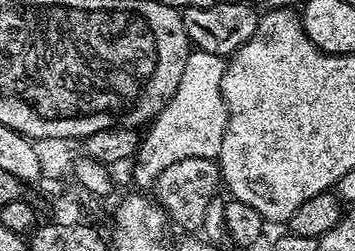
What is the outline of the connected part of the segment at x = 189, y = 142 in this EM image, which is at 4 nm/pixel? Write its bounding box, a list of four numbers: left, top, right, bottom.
[131,50,228,188]

